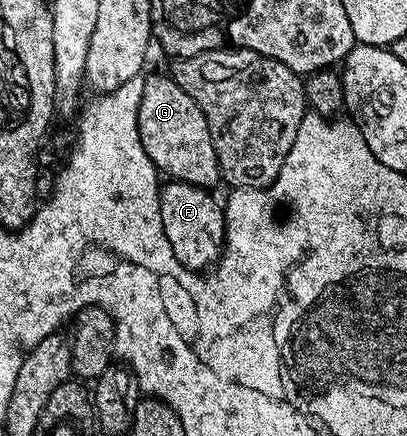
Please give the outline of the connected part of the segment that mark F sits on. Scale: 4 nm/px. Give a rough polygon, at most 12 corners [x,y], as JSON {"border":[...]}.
{"border":[[207,188],[158,193],[164,237],[189,271],[217,264],[226,213]]}

